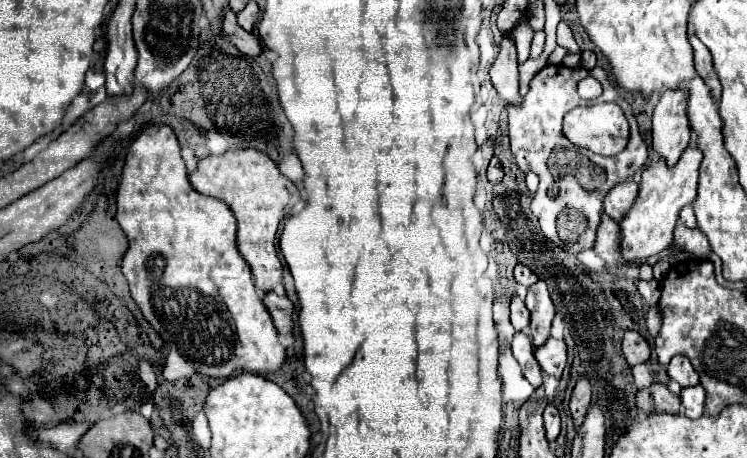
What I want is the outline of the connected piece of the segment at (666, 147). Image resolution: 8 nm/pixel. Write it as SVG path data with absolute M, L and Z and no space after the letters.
M665 91L661 101L653 111L653 149L667 161L667 165L675 165L681 153L687 149L691 139L691 127L687 119L687 91Z

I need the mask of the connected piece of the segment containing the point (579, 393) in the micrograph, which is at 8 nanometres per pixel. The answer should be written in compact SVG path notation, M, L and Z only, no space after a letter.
M581 375L575 389L573 389L571 401L569 401L569 409L571 409L571 415L573 415L575 427L579 427L583 423L589 405L591 405L591 381L589 381L589 377Z

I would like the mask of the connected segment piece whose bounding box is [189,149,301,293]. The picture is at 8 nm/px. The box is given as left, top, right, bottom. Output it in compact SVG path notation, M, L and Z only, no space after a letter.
M255 149L229 151L221 157L209 155L199 161L199 169L189 175L189 181L195 191L227 203L237 217L237 247L253 271L257 289L263 293L273 291L283 277L283 263L275 251L275 235L289 209L301 201L295 183L289 181L265 153Z

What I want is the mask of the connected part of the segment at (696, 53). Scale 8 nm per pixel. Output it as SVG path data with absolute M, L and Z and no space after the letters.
M689 35L689 43L693 47L693 57L695 57L695 69L697 69L697 73L711 87L715 99L719 101L721 99L721 83L719 83L719 77L715 75L715 69L711 65L711 53L707 51L707 47L703 47L703 43L695 35Z

